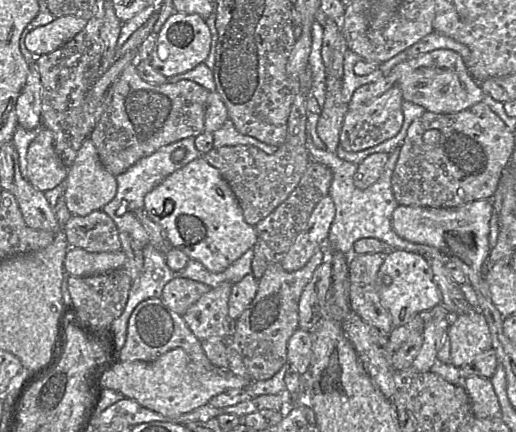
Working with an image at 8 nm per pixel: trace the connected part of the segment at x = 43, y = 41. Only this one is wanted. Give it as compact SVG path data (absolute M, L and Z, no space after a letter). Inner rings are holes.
M63 16L30 31L24 40L26 49L34 56L49 54L65 45L81 32L88 20Z

